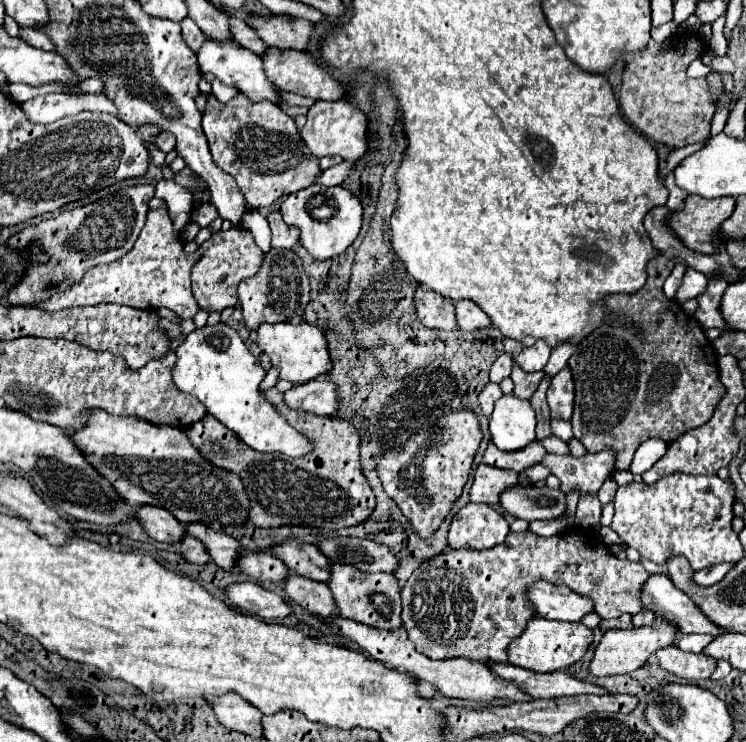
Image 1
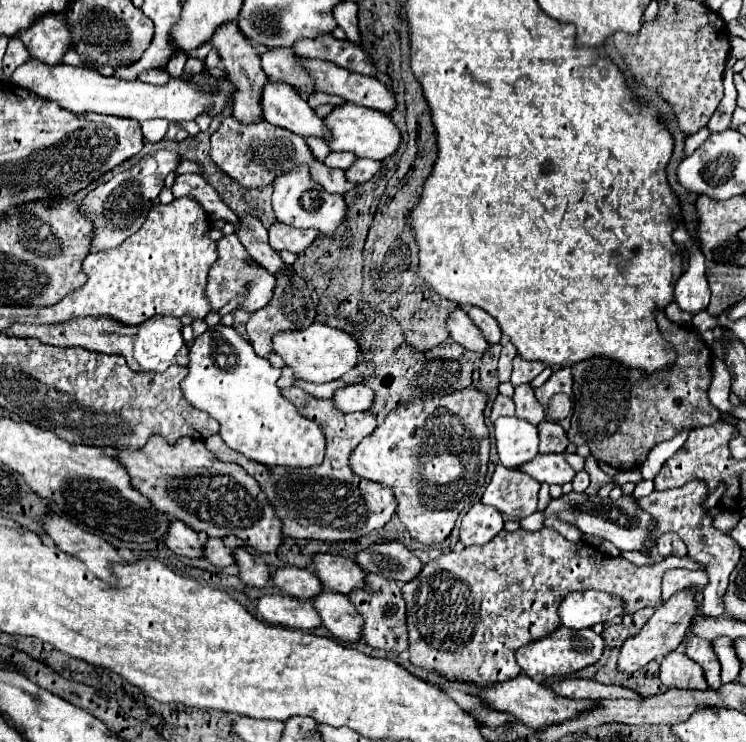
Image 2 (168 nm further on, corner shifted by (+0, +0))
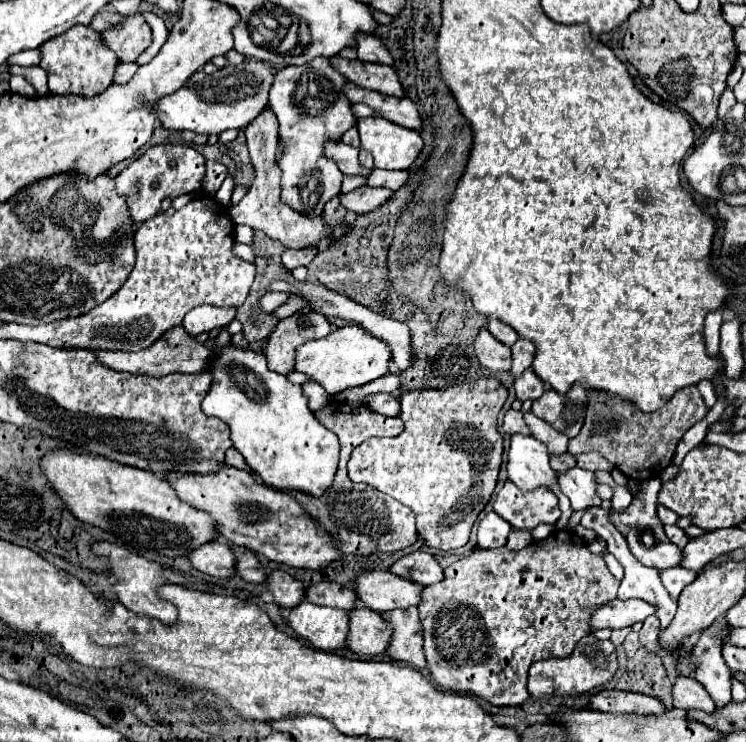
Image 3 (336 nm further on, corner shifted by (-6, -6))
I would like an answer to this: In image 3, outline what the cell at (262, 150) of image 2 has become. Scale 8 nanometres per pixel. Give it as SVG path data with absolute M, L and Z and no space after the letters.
M364 186L364 188L356 188L350 194L342 194L342 204L354 214L366 214L384 206L392 196L394 192L388 188Z

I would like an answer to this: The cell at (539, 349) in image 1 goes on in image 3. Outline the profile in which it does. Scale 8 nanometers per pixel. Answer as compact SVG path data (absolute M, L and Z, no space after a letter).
M526 370L518 380L516 380L516 398L520 402L524 400L538 400L546 390L546 384L534 374L534 370Z

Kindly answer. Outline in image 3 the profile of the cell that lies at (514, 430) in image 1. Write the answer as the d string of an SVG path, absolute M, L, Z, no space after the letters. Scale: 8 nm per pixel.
M514 434L510 452L508 452L508 478L520 488L520 490L536 490L536 488L548 488L559 499L562 516L555 527L564 529L572 514L570 500L562 494L558 482L558 474L548 464L550 454L542 442L538 442L534 436L522 436Z

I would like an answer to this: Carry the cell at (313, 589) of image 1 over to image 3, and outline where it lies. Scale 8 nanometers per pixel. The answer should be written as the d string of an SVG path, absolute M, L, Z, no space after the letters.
M356 608L350 612L348 648L360 656L374 658L384 654L392 638L392 626L370 608Z

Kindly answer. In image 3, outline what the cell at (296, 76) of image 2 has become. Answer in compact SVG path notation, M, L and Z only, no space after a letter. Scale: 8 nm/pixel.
M316 58L306 66L288 66L276 72L274 86L270 88L270 108L280 122L278 166L292 164L292 182L282 182L282 200L306 216L320 214L324 204L340 194L342 172L334 160L324 156L324 144L328 140L338 142L358 122L344 94L346 84L348 80L332 68L328 58Z

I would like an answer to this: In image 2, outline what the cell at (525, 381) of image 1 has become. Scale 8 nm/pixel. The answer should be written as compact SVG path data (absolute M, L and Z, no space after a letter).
M520 384L516 386L516 392L514 392L514 404L516 404L516 416L532 422L534 426L538 422L542 422L542 418L546 416L544 414L544 406L536 400L534 396L534 388L530 384Z

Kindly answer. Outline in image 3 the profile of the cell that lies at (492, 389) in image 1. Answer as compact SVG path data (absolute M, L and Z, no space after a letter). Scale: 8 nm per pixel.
M508 410L508 412L506 412L502 430L504 430L506 434L526 434L526 436L530 434L530 428L526 426L522 412L516 412L516 410Z

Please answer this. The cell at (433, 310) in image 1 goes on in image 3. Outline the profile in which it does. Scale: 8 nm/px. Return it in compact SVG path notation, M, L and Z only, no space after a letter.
M482 330L474 342L474 348L476 348L476 356L482 366L486 366L490 370L502 370L502 372L510 370L510 366L512 366L510 346L498 344L490 332Z

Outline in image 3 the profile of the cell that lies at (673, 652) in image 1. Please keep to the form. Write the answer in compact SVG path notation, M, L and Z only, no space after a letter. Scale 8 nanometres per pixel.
M678 676L672 688L672 696L674 696L674 708L702 710L706 714L712 714L716 710L710 694L706 694L706 690L694 678Z

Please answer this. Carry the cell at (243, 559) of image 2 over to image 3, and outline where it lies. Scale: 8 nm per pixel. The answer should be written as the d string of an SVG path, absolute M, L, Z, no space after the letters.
M284 570L270 572L268 590L272 592L274 602L282 608L294 608L306 598L306 586Z

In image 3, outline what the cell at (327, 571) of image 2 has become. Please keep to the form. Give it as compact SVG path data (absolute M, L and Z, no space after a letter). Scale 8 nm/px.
M388 570L366 572L356 578L360 604L374 612L390 612L394 608L418 606L422 600L422 588L416 582L408 582Z

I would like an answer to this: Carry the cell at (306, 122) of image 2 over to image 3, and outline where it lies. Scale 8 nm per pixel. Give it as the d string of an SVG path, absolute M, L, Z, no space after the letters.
M326 142L326 156L330 156L342 174L346 176L364 176L368 178L372 174L372 170L364 168L358 162L358 148L352 148L344 142Z

